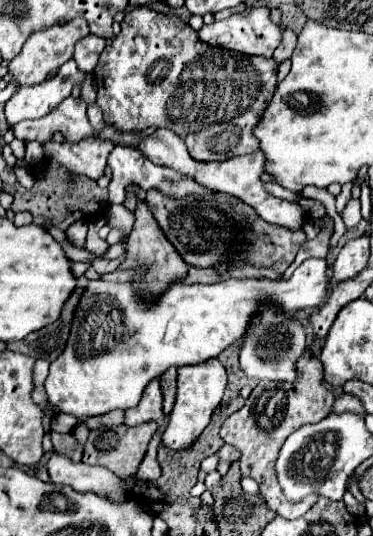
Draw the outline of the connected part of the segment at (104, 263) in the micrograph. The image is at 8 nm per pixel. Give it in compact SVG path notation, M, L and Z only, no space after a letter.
M126 254L116 258L116 259L100 259L93 262L91 265L95 269L95 271L100 275L104 275L106 273L113 272L117 270L119 264L125 260Z

